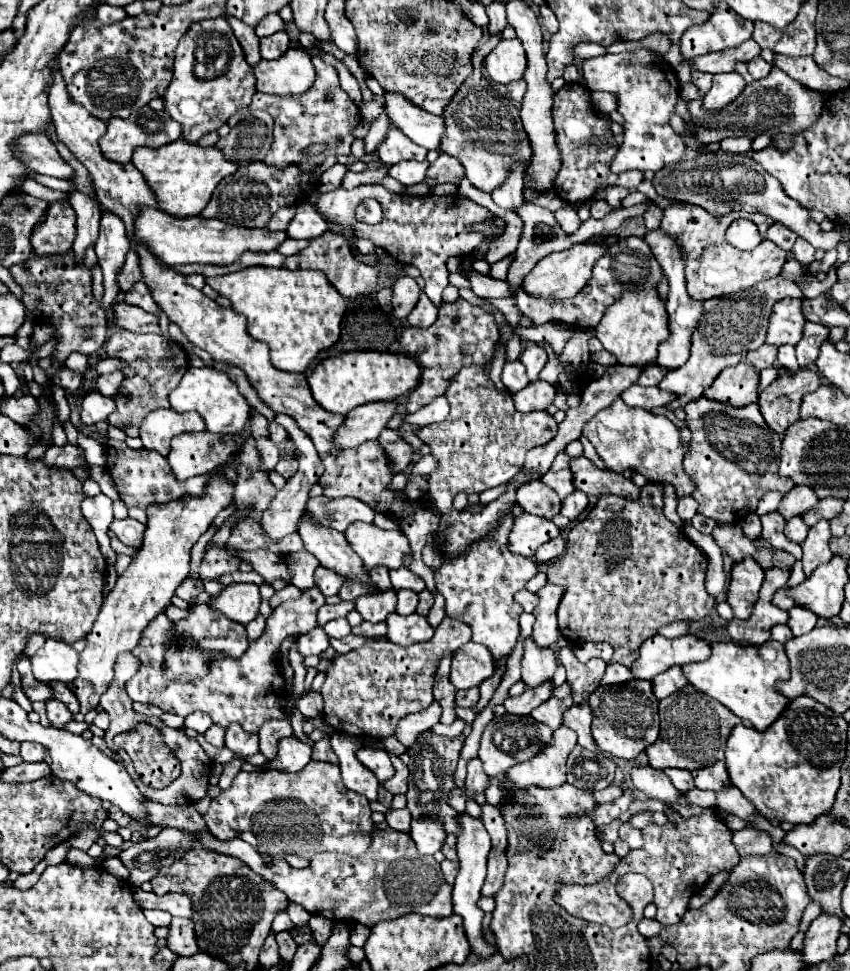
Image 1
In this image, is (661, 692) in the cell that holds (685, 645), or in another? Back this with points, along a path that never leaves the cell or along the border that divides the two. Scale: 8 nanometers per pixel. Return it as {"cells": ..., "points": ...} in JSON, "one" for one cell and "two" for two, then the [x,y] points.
{"cells":"two","points":[[652,681],[658,674],[661,674],[662,672],[669,670],[672,666],[680,665],[682,667]]}

